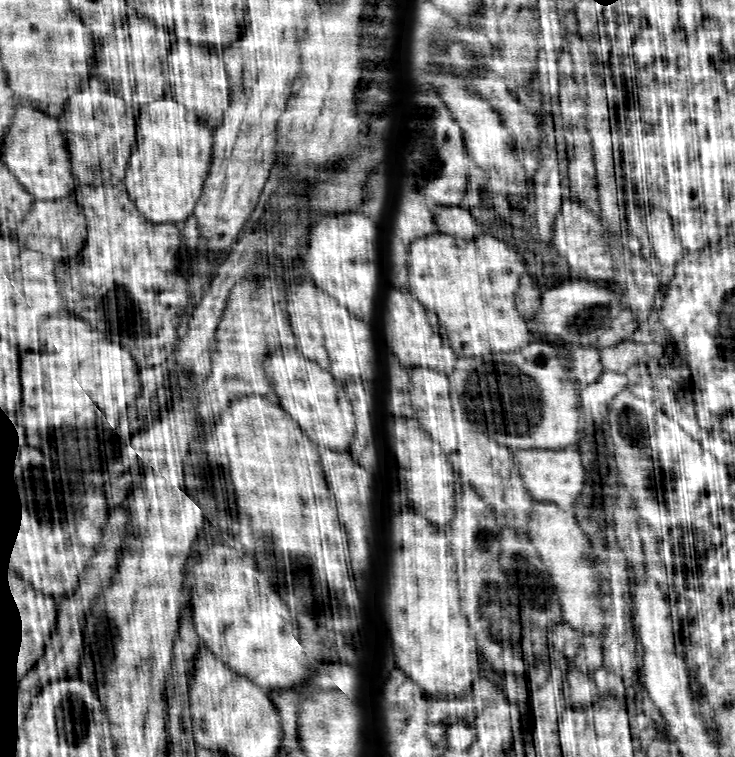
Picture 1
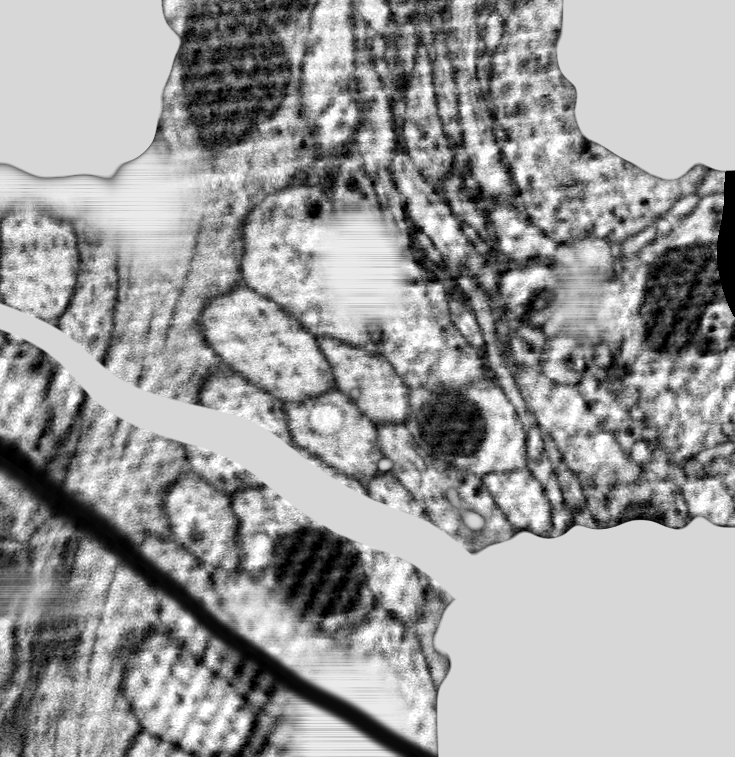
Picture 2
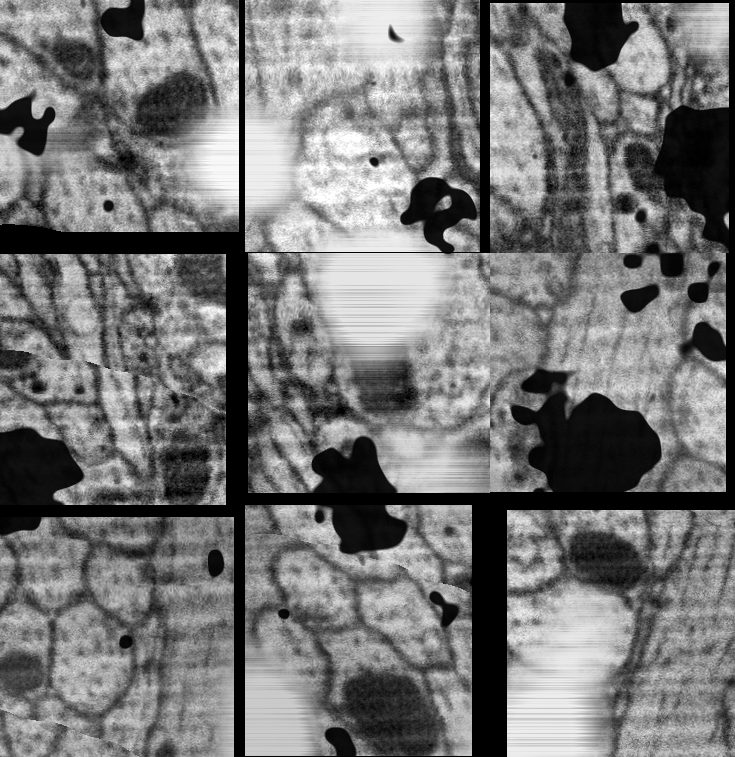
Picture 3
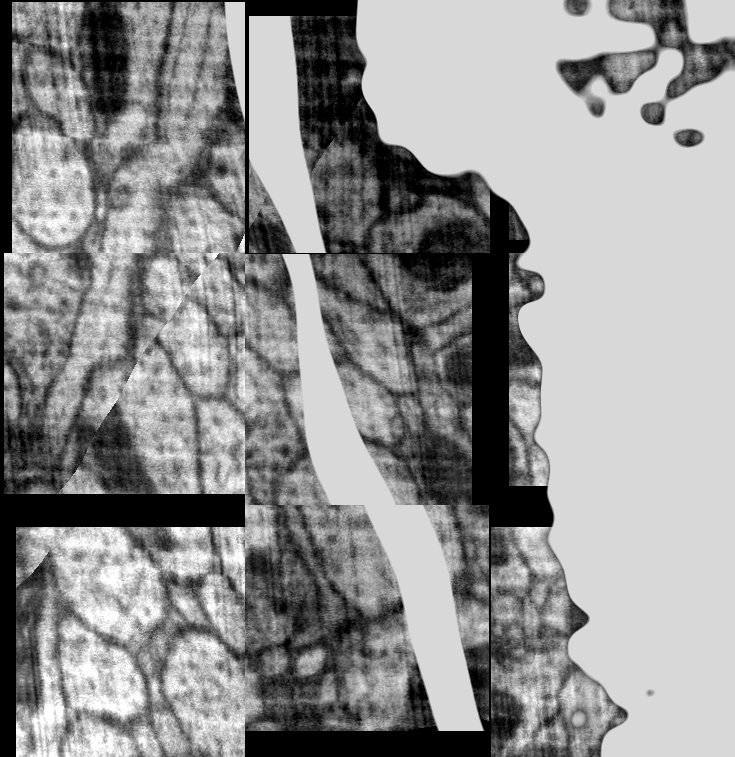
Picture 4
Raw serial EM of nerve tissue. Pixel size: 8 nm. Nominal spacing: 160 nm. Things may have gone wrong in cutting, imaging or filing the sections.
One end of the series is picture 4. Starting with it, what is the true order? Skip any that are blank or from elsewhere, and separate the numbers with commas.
4, 1, 2, 3

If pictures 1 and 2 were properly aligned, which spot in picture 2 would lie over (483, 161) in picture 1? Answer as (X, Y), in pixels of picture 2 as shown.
(391, 193)

